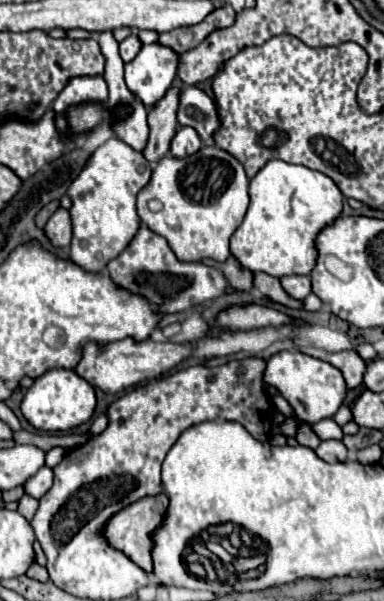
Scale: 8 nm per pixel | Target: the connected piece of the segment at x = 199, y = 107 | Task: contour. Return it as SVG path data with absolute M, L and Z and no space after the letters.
M186 86L180 90L178 122L194 128L204 142L210 142L212 134L220 128L214 100L196 86Z

